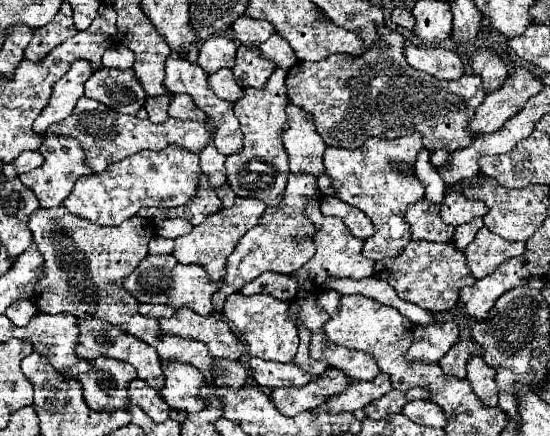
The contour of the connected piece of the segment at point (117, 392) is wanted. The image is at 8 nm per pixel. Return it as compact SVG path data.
M98 357L92 363L94 367L90 371L78 375L86 405L100 413L128 409L128 385L136 379L134 367L110 357Z

